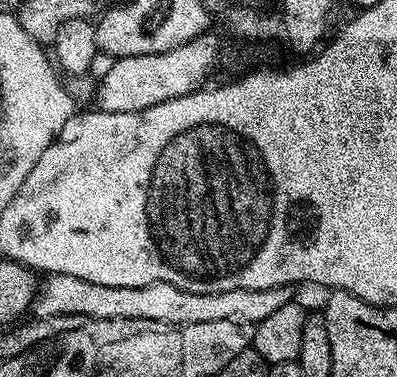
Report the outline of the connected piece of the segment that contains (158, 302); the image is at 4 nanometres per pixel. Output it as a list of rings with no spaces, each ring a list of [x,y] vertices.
[[[50,274],[41,281],[40,291],[32,305],[39,317],[44,316],[91,316],[92,318],[128,318],[129,320],[151,320],[165,324],[195,324],[196,322],[224,322],[237,320],[247,326],[260,323],[268,314],[280,310],[280,306],[295,299],[295,289],[269,288],[268,290],[224,290],[220,294],[192,294],[180,290],[168,282],[156,282],[148,286],[100,286],[84,278],[72,278],[68,274]]]

